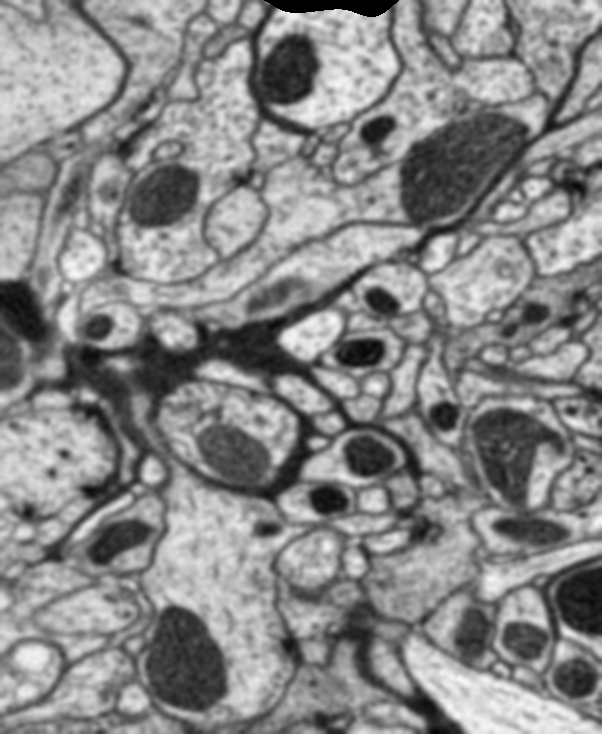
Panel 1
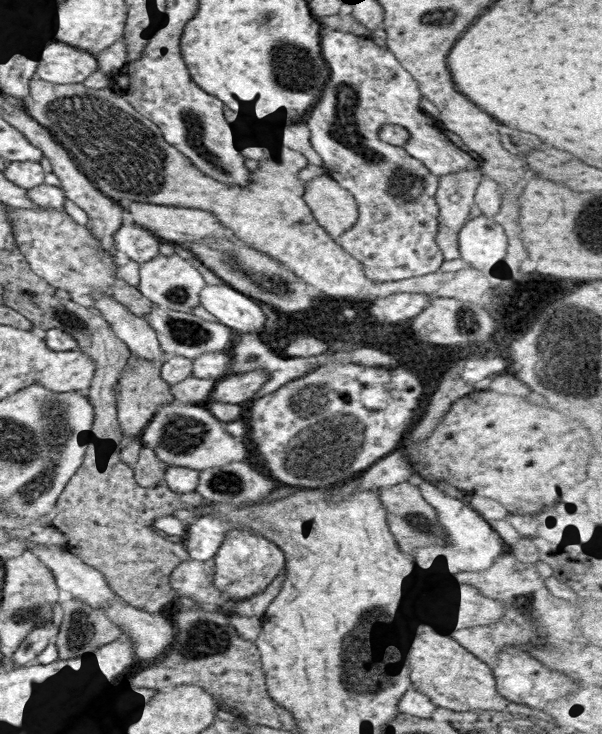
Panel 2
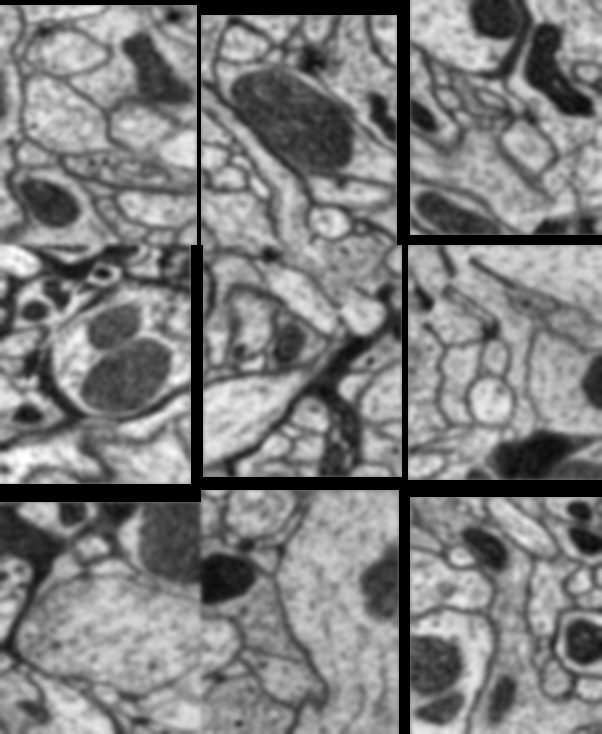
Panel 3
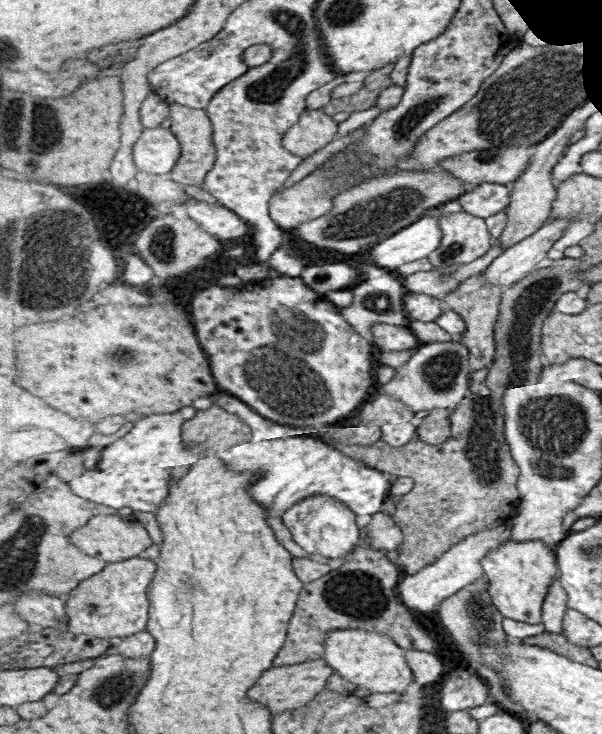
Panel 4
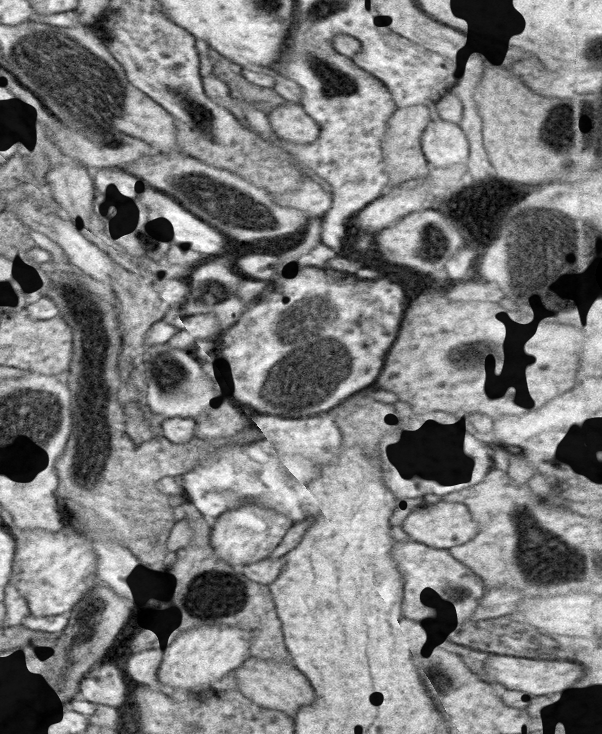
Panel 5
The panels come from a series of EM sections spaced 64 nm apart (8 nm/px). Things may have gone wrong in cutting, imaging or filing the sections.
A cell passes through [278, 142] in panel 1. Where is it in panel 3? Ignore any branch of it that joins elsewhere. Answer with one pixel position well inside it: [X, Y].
[497, 84]

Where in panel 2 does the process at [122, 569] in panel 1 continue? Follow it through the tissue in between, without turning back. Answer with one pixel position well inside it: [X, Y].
[412, 521]

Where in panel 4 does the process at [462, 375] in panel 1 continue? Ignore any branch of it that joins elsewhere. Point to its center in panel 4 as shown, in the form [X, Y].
[595, 335]

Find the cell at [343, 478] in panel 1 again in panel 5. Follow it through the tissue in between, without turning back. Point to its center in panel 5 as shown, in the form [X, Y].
[177, 386]

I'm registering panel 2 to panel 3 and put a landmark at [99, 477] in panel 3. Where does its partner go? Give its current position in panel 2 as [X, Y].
[293, 548]

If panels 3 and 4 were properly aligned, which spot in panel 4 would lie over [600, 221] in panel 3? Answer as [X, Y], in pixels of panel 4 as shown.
[241, 226]

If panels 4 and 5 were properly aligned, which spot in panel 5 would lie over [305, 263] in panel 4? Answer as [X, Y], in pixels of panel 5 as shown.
[292, 254]

